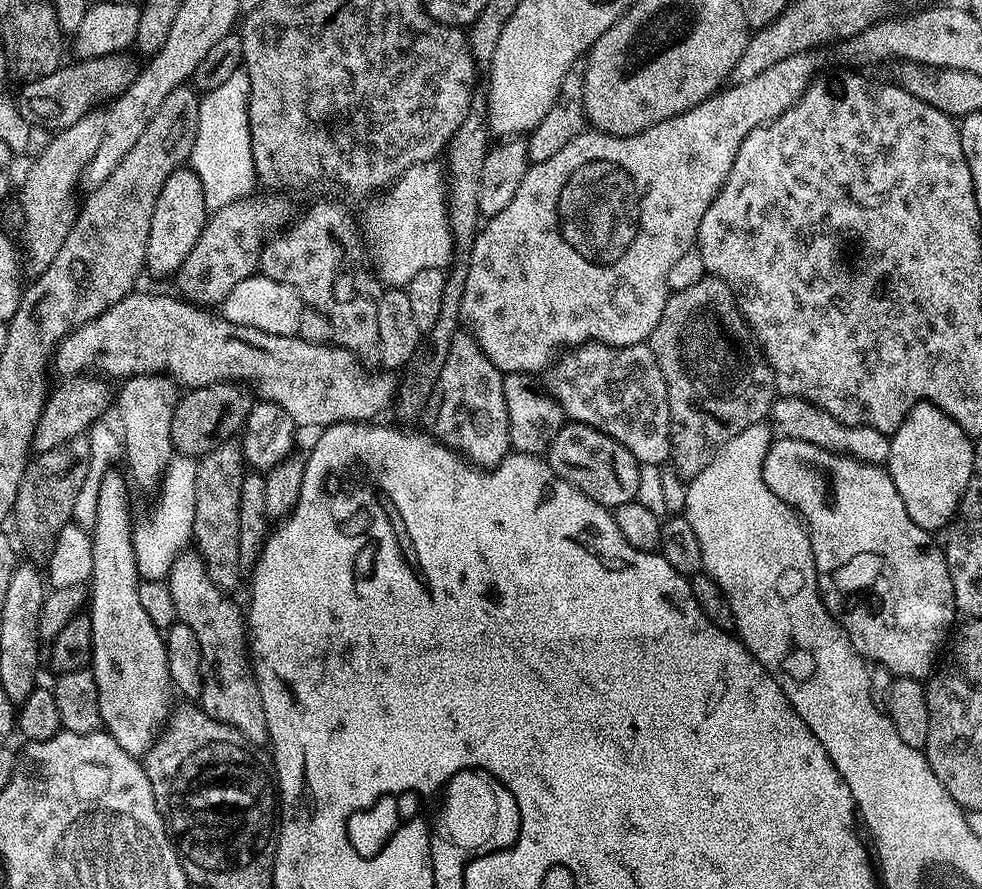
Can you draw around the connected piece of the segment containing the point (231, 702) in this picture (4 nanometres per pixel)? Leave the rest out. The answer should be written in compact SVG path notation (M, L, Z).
M192 550L181 551L168 571L166 585L176 607L175 619L194 630L198 646L202 650L202 690L199 707L211 720L230 726L239 732L249 745L264 744L268 739L266 714L262 710L262 698L252 677L250 652L246 647L246 620L236 609L231 595L217 588L208 577L208 571Z

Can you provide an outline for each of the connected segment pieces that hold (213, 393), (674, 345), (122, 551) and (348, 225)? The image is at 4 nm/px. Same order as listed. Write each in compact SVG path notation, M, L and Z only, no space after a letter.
M233 381L207 384L191 389L177 401L174 418L171 420L171 442L173 449L182 456L199 458L231 439L243 429L244 420L252 409L254 398L251 393Z
M706 274L694 282L694 286L675 289L668 297L666 310L662 310L662 318L658 318L658 326L654 326L646 342L652 347L658 370L662 370L666 378L672 443L670 464L676 467L681 481L687 482L702 474L706 466L714 462L717 450L726 446L730 438L761 423L771 413L772 403L778 398L776 379L768 359L752 335L752 329L744 321L735 294L727 282L716 276Z
M105 474L100 479L100 489L96 499L96 521L92 523L90 529L92 578L90 581L90 603L86 608L86 615L90 618L90 626L92 627L90 671L98 692L98 714L103 731L107 732L110 738L114 738L114 742L126 754L140 758L151 748L152 741L163 729L170 715L168 703L171 702L172 696L174 697L174 689L161 629L156 629L151 614L144 609L144 604L140 601L139 594L136 593L138 573L136 571L136 556L132 549L134 520L133 517L128 517L128 494L124 490L125 477L112 475Z
M332 200L310 205L295 220L296 217L259 249L259 275L292 287L305 306L328 317L331 339L339 347L368 362L380 351L378 302L382 285L366 263L366 249L357 221L355 224L347 210Z

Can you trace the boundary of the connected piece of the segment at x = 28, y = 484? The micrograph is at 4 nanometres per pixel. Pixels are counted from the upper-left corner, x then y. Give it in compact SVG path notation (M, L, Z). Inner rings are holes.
M73 438L64 444L54 446L54 450L46 450L33 455L24 470L24 477L18 486L18 498L12 507L15 535L20 535L19 543L29 552L31 559L43 561L52 551L58 534L73 519L72 511L78 498L78 490L88 477L88 462L92 458L92 444L84 438Z

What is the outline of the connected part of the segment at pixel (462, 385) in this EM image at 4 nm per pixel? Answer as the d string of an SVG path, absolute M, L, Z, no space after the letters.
M457 331L450 354L446 354L446 366L442 366L442 374L428 399L426 416L432 419L431 435L475 467L487 470L501 464L512 448L503 385L504 376L486 358L476 339L467 331Z

